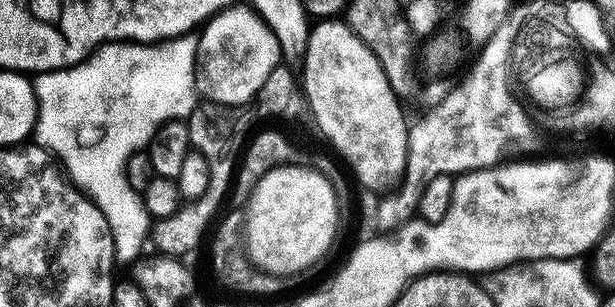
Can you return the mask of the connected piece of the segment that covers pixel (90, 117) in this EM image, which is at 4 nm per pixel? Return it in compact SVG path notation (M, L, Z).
M194 32L185 33L182 37L172 37L170 41L158 43L132 43L129 41L109 41L106 45L100 45L84 61L78 61L76 65L70 65L67 69L51 69L47 73L38 74L34 78L35 98L39 103L39 115L35 120L34 140L42 145L48 153L57 158L58 164L65 170L66 176L72 185L83 190L91 202L105 215L105 223L109 223L109 231L113 235L113 251L115 252L116 262L120 266L130 266L144 256L143 248L149 245L149 238L153 233L153 218L148 213L143 203L140 190L129 187L127 179L127 160L134 153L146 150L147 145L153 139L153 135L167 121L178 121L187 119L194 112L197 106L197 86L195 74L197 72L197 58L199 56L199 38Z

